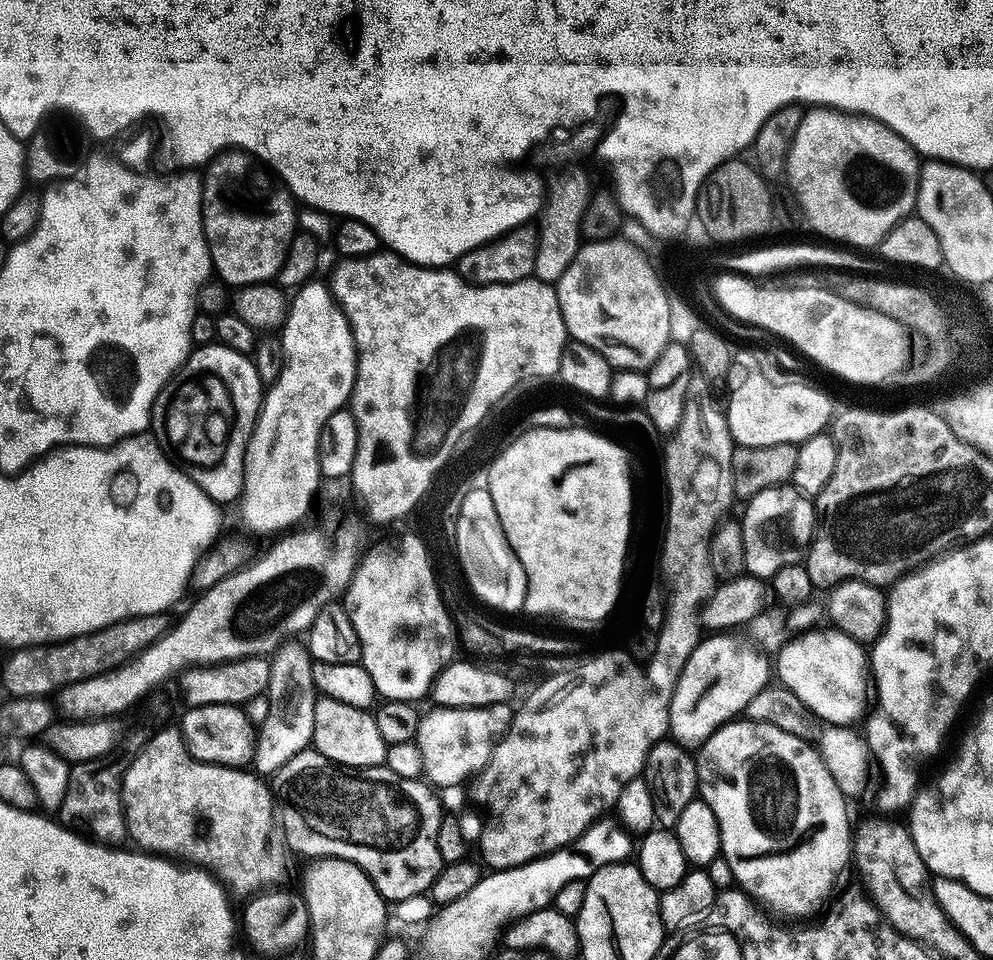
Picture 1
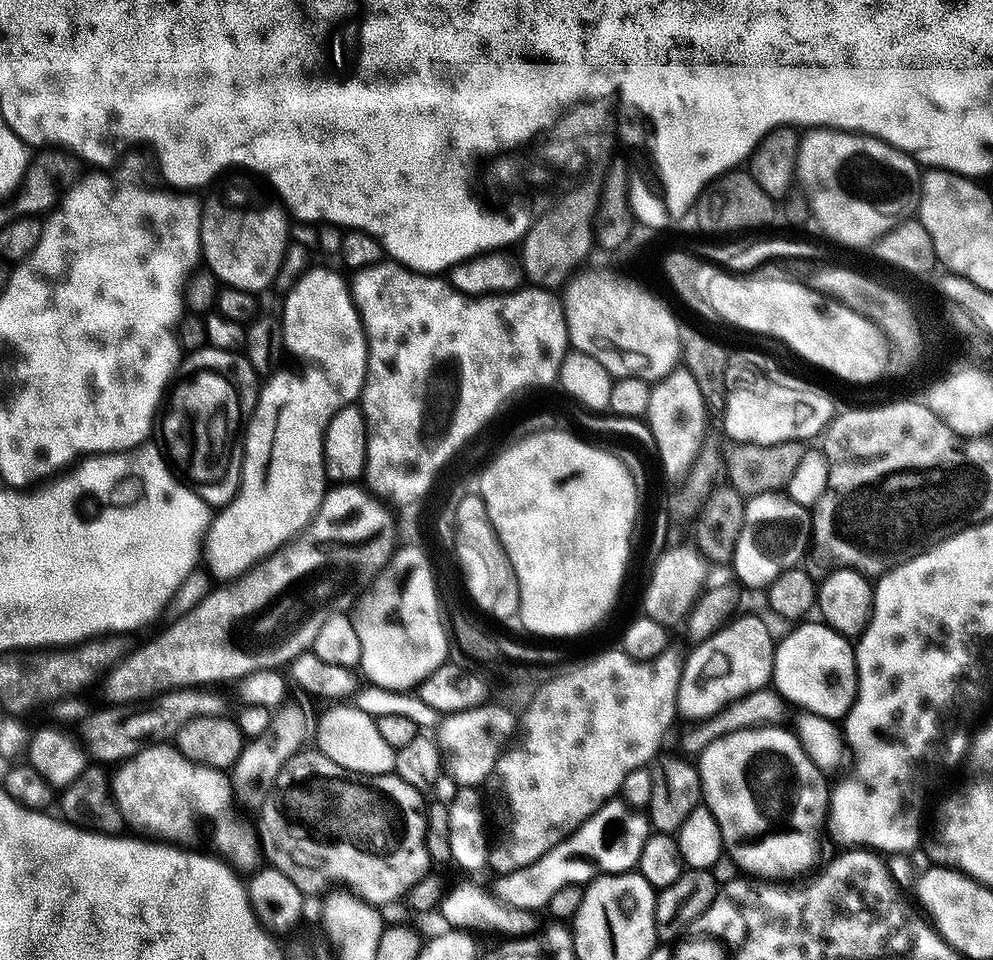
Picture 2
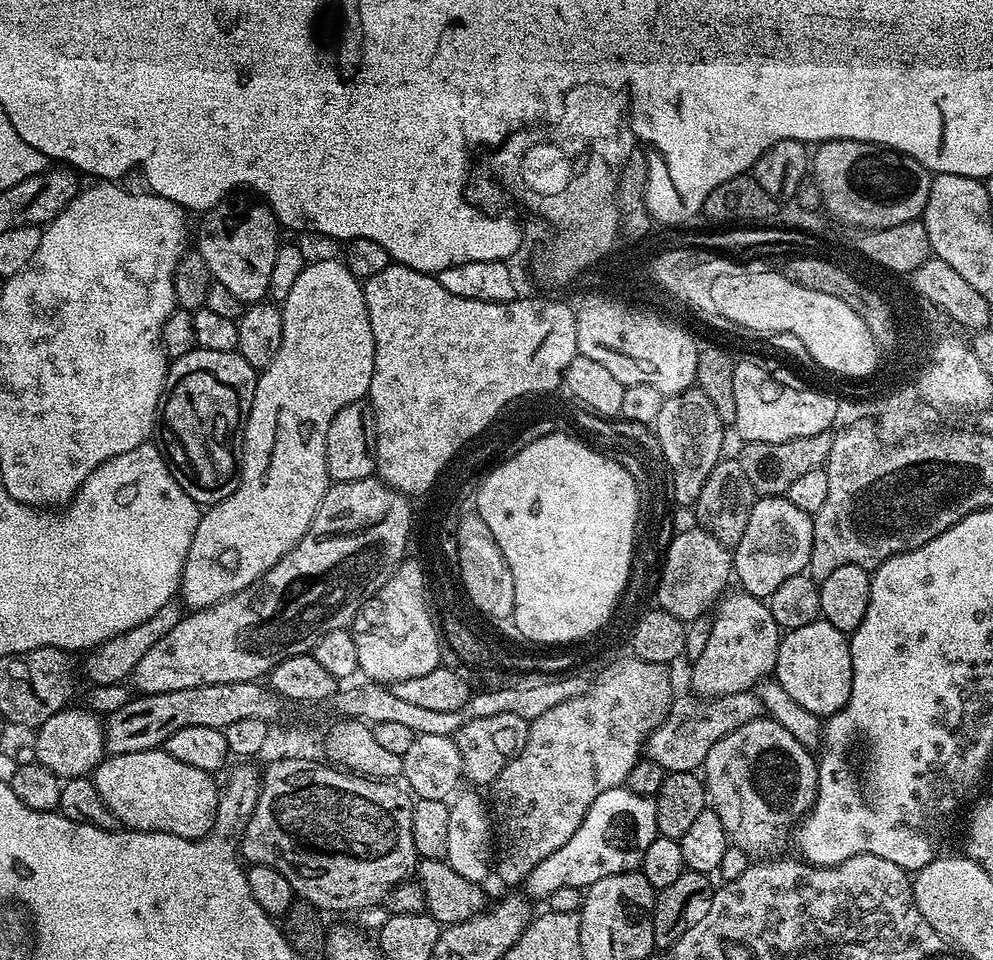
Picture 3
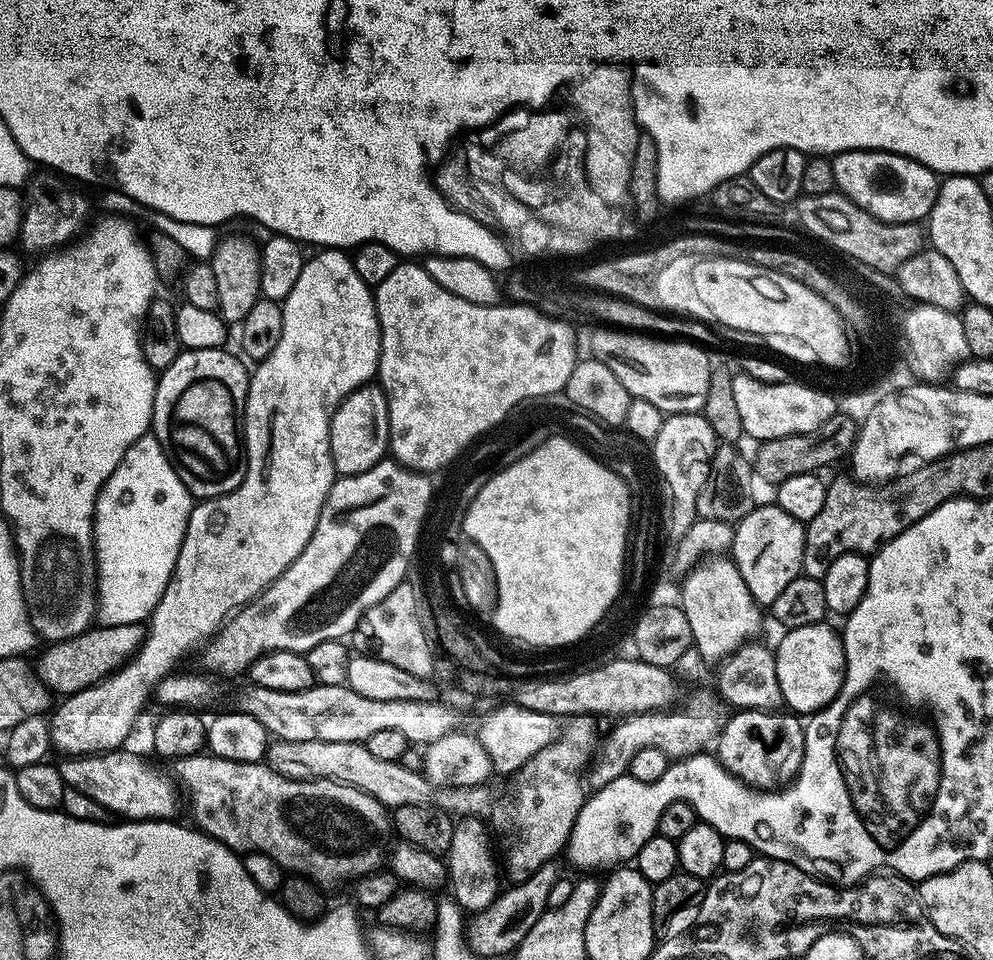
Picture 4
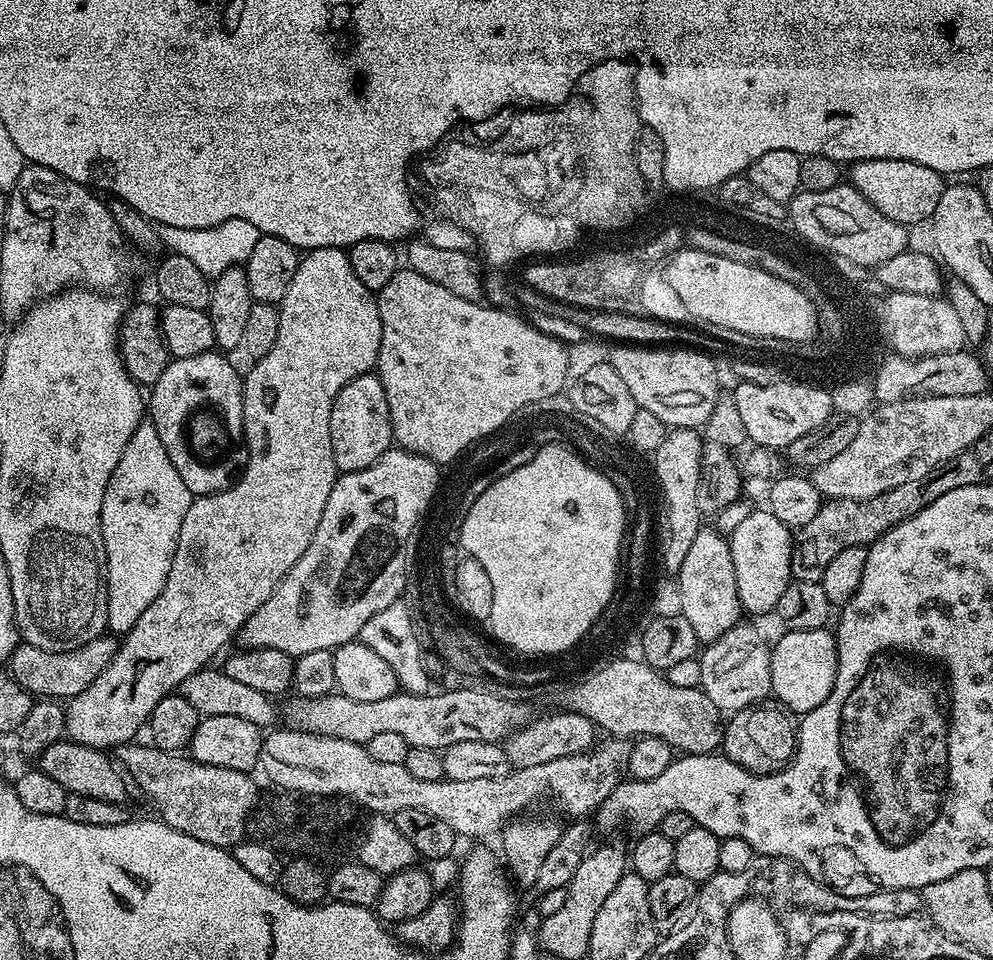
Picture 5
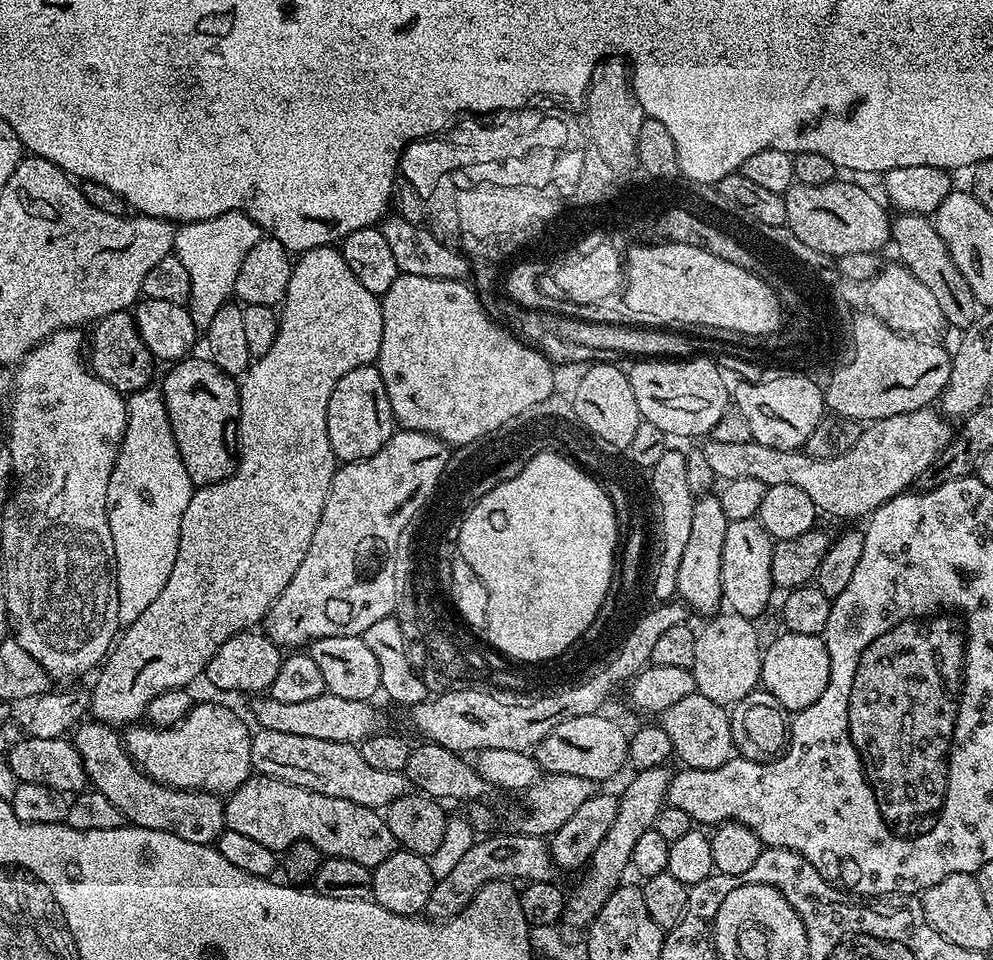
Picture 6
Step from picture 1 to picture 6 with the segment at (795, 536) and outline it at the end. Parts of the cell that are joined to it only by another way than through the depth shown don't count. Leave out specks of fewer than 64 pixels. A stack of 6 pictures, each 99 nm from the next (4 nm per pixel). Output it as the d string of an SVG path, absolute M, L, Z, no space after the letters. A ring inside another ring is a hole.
M759 519L733 520L726 530L726 542L722 542L722 590L723 603L731 611L755 621L768 608L772 600L772 535L763 528Z

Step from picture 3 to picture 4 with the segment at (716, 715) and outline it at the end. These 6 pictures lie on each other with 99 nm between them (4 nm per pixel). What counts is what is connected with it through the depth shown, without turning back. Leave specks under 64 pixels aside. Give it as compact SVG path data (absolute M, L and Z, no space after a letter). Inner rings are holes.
M708 686L692 690L681 708L672 706L667 710L638 712L635 716L623 717L617 723L620 725L609 734L608 741L605 744L603 741L598 759L587 773L587 783L597 789L614 782L614 778L627 773L630 758L634 758L634 754L638 754L638 750L643 748L662 750L662 754L666 754L672 762L685 760L688 756L699 756L705 750L711 749L719 740L720 731L728 725L730 708L711 687L704 687Z

